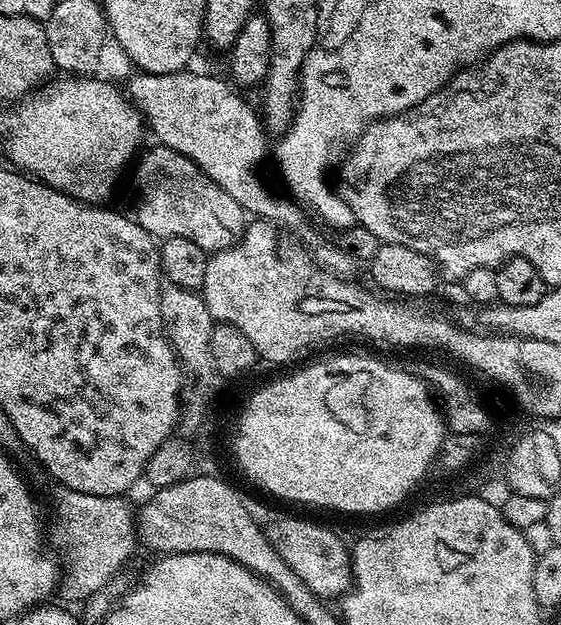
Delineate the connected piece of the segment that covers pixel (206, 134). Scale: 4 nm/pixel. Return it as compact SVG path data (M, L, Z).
M137 71L134 72L134 77L129 81L127 96L136 109L141 112L142 118L151 133L157 136L156 140L162 145L187 155L187 159L194 161L216 185L223 187L223 191L227 191L227 195L231 195L231 199L235 199L235 203L239 203L239 207L243 207L246 214L262 221L269 221L272 225L276 225L278 230L284 231L286 234L288 234L287 232L294 233L298 237L296 240L308 250L313 260L322 269L336 273L339 277L352 278L354 276L353 272L357 269L356 259L347 250L332 245L319 230L313 229L312 223L314 224L314 222L307 216L306 210L293 200L292 196L284 195L285 197L280 197L275 190L269 189L268 183L261 178L261 164L265 161L265 133L267 134L267 129L259 116L258 110L256 113L236 93L238 90L228 80L226 80L227 82L220 81L219 78L212 77L209 73L189 72L155 75L154 73Z

